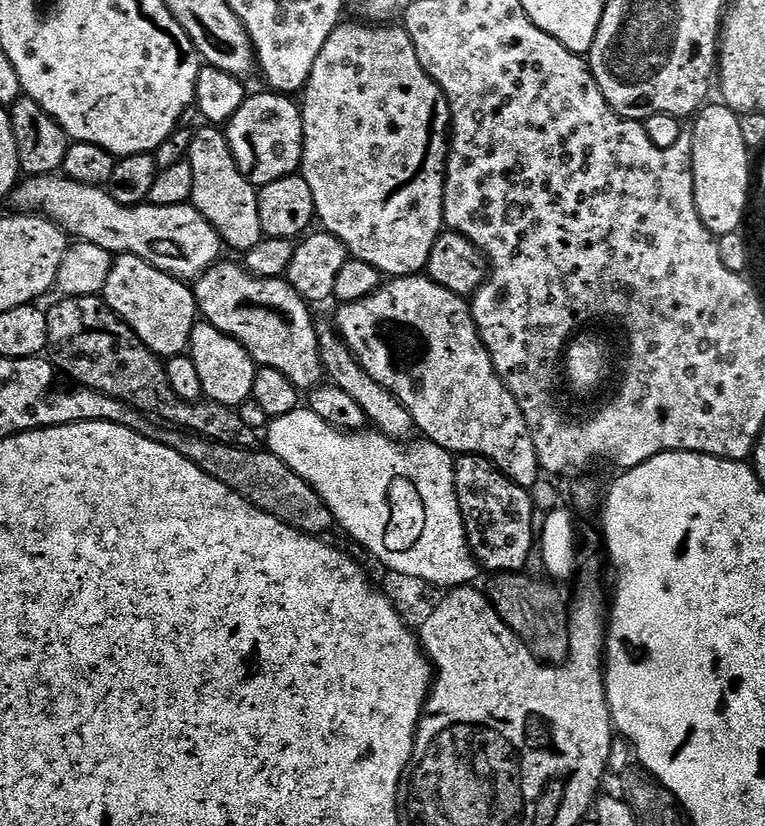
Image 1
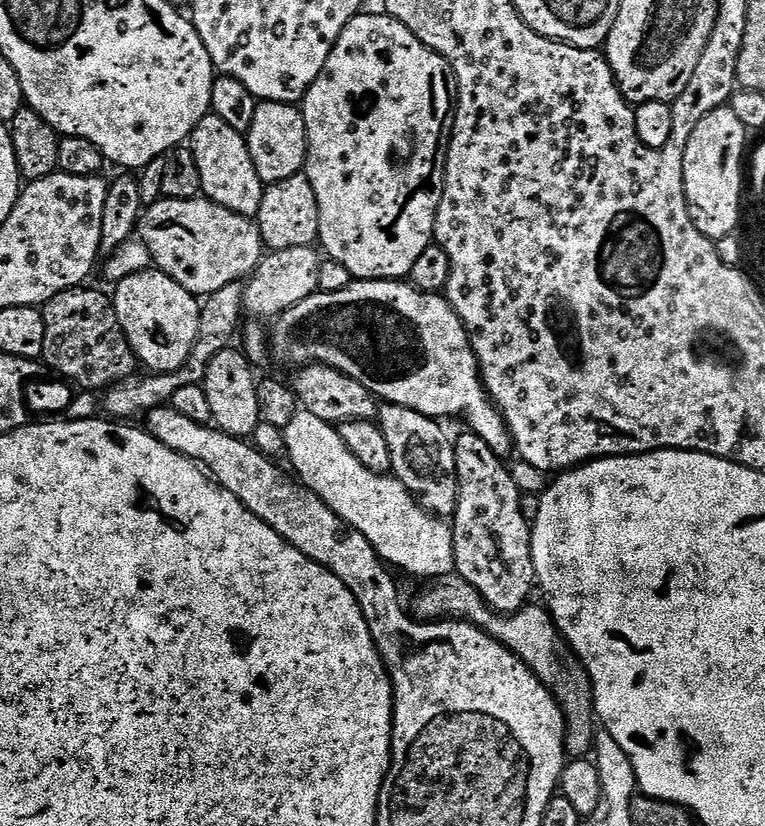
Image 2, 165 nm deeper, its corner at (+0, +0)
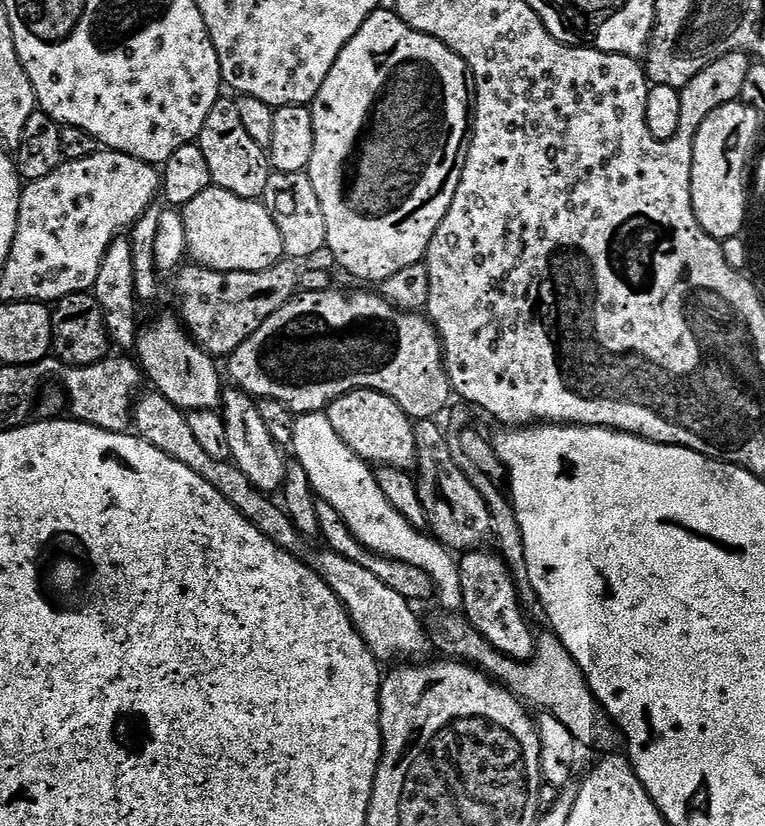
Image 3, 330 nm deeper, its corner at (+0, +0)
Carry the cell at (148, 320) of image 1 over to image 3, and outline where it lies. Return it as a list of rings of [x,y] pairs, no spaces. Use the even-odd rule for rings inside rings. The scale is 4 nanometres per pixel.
[[[175,315],[172,316],[164,316],[161,320],[154,321],[145,332],[143,329],[139,333],[138,339],[135,341],[134,352],[140,355],[138,364],[143,375],[147,379],[148,376],[152,379],[153,386],[151,387],[157,393],[166,397],[185,413],[219,409],[222,404],[222,387],[220,388],[220,372],[216,369],[217,361],[189,336],[188,329],[184,327],[183,323]]]

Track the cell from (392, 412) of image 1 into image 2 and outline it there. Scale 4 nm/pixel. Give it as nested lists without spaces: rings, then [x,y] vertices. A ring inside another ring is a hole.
[[[383,403],[378,423],[391,452],[392,472],[408,492],[431,515],[450,518],[457,506],[457,474],[454,466],[454,442],[435,419],[397,404]]]

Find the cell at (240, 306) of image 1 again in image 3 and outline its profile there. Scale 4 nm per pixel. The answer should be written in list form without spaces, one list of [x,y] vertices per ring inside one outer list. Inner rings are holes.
[[[359,388],[342,394],[328,405],[326,415],[330,426],[346,442],[346,446],[361,460],[372,466],[408,470],[416,463],[414,424],[386,394],[369,388]]]

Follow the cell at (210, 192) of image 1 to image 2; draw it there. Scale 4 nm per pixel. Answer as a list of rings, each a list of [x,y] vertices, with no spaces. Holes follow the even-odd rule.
[[[209,114],[203,116],[192,131],[190,147],[194,162],[198,162],[201,193],[234,214],[254,218],[258,214],[258,206],[262,206],[266,185],[258,178],[258,170],[254,170],[245,133],[233,130],[222,122],[222,118]]]

